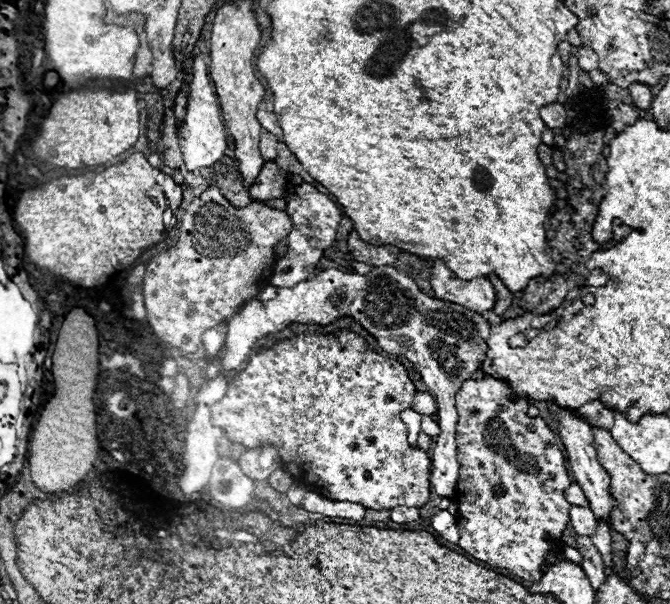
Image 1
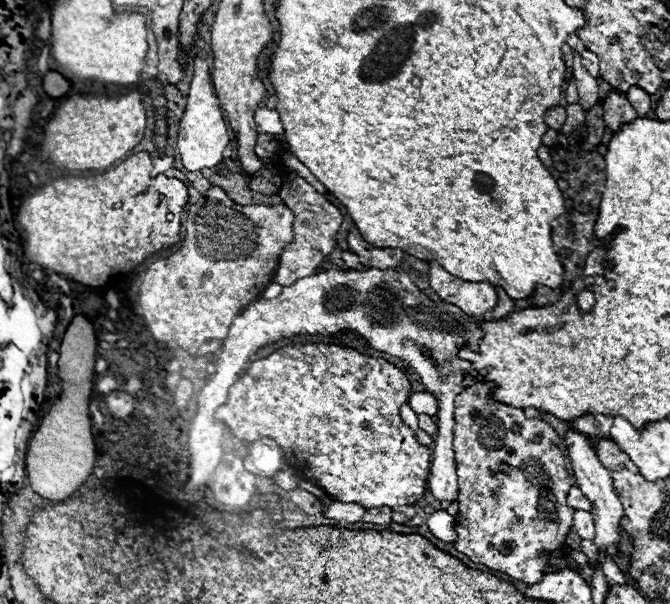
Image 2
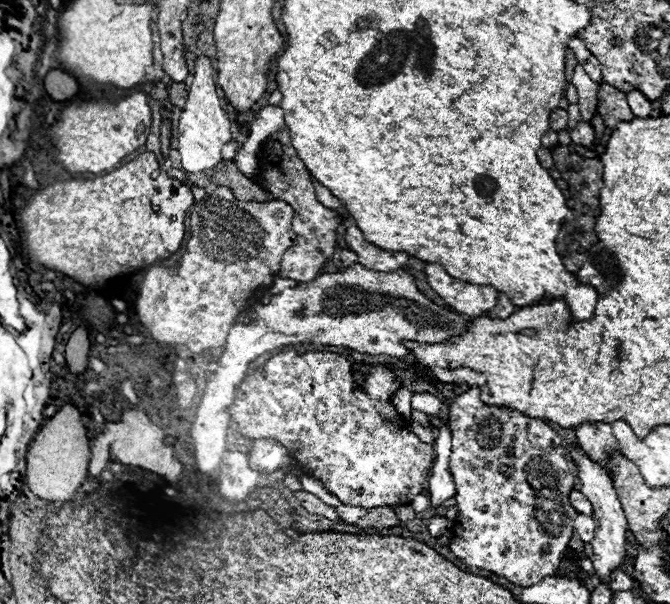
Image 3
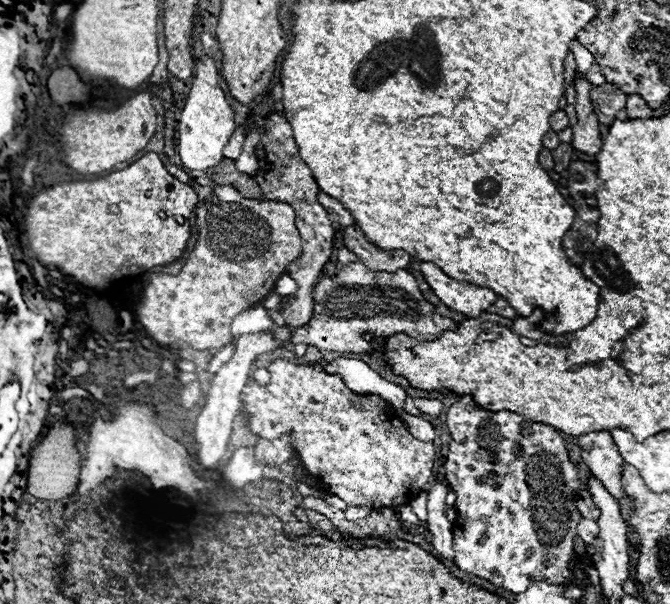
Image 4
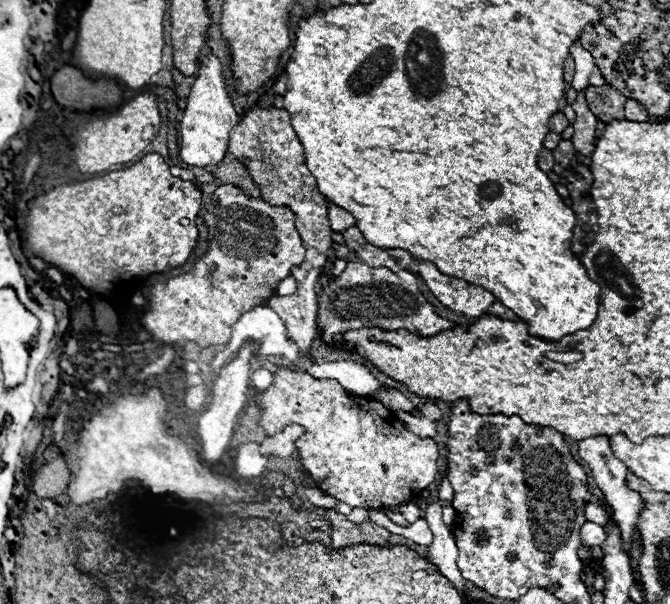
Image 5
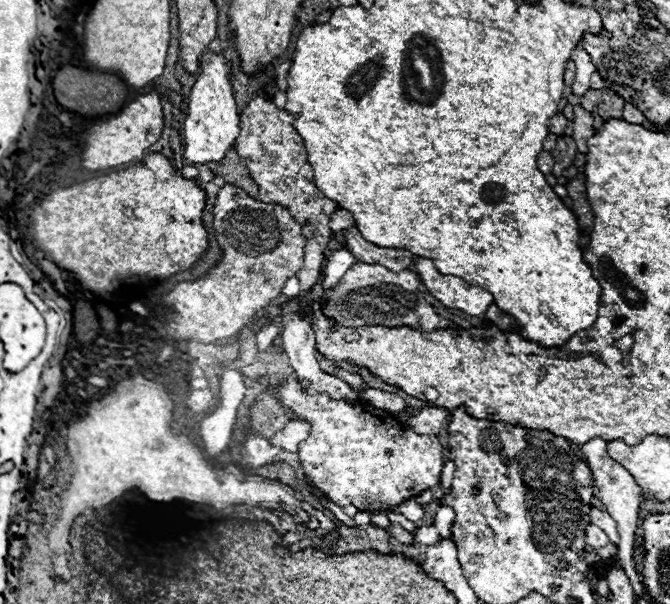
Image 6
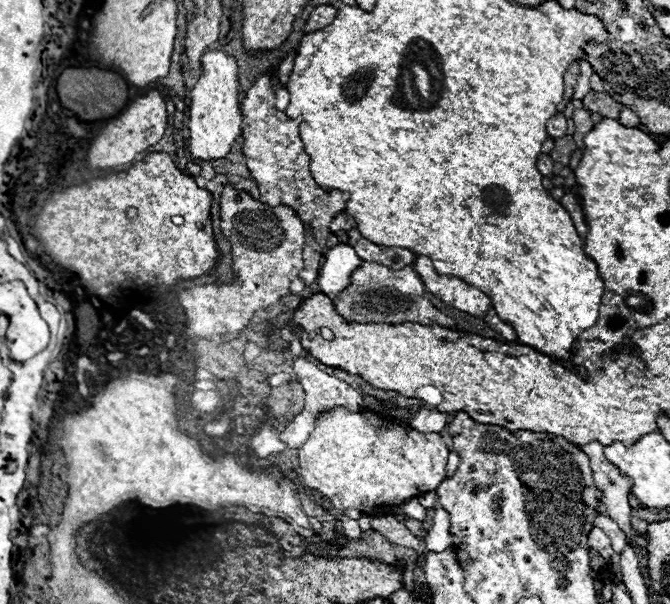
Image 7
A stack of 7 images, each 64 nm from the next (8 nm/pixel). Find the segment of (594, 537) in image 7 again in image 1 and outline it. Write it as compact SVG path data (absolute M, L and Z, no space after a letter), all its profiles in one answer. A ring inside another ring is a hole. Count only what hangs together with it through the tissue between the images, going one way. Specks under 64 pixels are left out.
M572 504L570 506L570 524L572 524L576 534L590 536L594 532L594 528L596 528L596 518L594 518L590 508L582 508L582 506Z

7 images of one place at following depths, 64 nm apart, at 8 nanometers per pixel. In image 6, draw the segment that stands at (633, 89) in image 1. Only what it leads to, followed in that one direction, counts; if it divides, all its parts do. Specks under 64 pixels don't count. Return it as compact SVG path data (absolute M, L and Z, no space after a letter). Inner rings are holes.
M628 104L624 106L624 112L622 112L622 120L624 122L630 122L630 124L648 124L646 116L642 116L642 112L638 108L634 108L634 104Z

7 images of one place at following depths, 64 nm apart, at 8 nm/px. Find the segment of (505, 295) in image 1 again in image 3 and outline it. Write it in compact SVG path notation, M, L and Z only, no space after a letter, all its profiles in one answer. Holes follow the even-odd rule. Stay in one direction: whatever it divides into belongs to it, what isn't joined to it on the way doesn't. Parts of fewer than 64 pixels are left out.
M500 292L496 308L494 308L494 310L490 310L488 314L490 314L490 316L494 316L494 318L508 318L508 316L510 316L510 314L514 314L516 310L518 310L518 308L510 302L510 298L506 298L506 296Z

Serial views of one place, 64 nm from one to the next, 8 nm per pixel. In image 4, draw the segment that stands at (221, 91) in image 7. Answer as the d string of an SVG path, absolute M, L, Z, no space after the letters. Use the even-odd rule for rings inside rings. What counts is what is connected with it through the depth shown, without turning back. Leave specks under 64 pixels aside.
M202 56L196 60L194 82L178 122L178 154L182 158L182 166L188 170L206 170L216 166L224 158L222 148L228 144L234 126L234 112L226 102L224 90L220 88L216 62L210 56Z

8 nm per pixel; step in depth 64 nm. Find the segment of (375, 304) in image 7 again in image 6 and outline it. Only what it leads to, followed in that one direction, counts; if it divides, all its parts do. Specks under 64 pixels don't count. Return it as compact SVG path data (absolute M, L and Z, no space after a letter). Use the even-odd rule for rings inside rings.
M356 262L352 264L350 272L342 276L340 284L336 284L332 292L330 290L326 292L326 296L330 298L326 298L324 314L332 318L336 326L350 326L350 328L356 328L356 326L388 326L388 328L410 326L422 332L450 328L452 322L434 312L434 308L422 298L418 284L420 284L420 278L410 270L402 270L400 274L396 274L384 266Z

